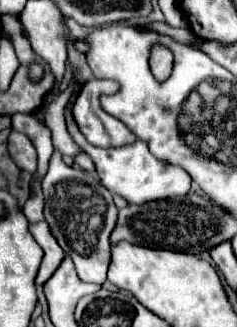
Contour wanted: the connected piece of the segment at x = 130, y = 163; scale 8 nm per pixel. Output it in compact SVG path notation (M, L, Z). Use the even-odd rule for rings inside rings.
M66 107L64 115L69 134L80 147L83 147L85 153L91 155L91 159L97 165L101 183L111 193L125 197L129 203L149 203L151 199L167 199L167 197L175 197L175 195L187 195L187 191L191 187L189 173L183 167L165 163L165 161L157 159L155 155L151 155L151 151L147 149L147 145L141 139L137 139L131 145L117 147L117 149L99 149L99 147L93 147L87 143L73 119L71 109Z

